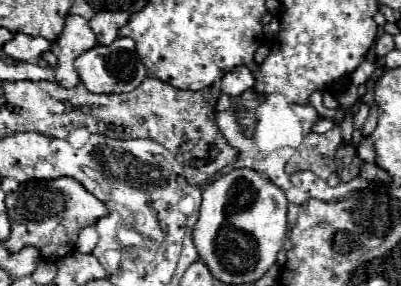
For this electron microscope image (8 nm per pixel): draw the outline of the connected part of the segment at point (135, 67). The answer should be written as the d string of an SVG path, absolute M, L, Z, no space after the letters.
M116 38L110 46L94 46L90 50L86 50L82 56L76 58L74 68L82 80L82 84L94 92L94 94L124 94L124 92L132 92L134 88L138 88L142 84L142 80L148 76L144 64L140 62L134 42L132 38Z

